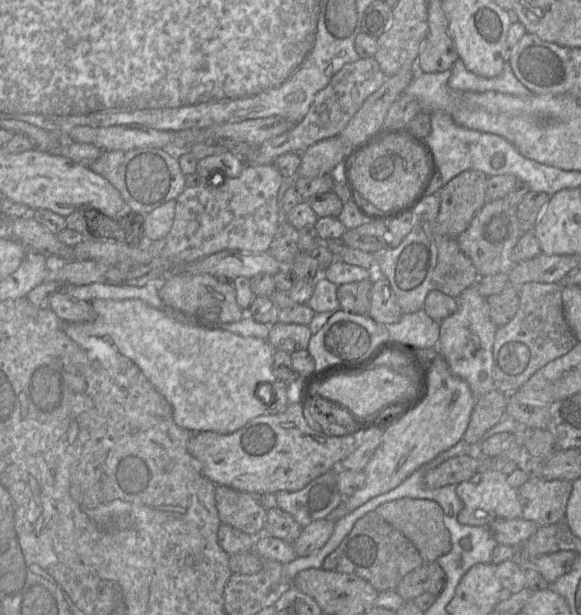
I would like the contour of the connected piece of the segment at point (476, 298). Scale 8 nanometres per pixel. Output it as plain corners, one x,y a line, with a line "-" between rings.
473,285
457,298
457,310
439,323
437,348
445,358
451,372
465,381
476,399
495,390
493,382
493,344
497,326
489,318
486,299

